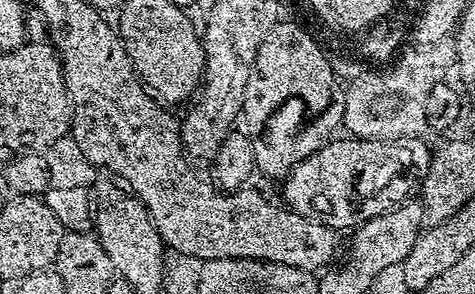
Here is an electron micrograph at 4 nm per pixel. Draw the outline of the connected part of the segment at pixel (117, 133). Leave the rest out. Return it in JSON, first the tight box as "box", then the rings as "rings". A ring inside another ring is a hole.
{"box":[45,24,339,273],"rings":[[[101,24],[99,35],[83,36],[70,25],[46,25],[45,31],[51,34],[50,42],[63,64],[63,80],[71,98],[69,134],[92,168],[112,171],[127,183],[126,190],[142,203],[163,238],[164,248],[172,247],[188,255],[186,258],[191,261],[258,259],[278,263],[280,267],[298,267],[308,273],[322,272],[336,262],[339,235],[323,224],[326,222],[312,221],[287,209],[279,212],[263,195],[256,197],[255,207],[251,203],[234,203],[228,192],[220,191],[208,176],[207,180],[191,168],[180,120],[175,120],[148,90],[124,47],[115,42],[104,49],[103,55],[91,55],[95,47],[116,38],[112,24]],[[80,40],[87,55],[71,59],[71,46]]]}

